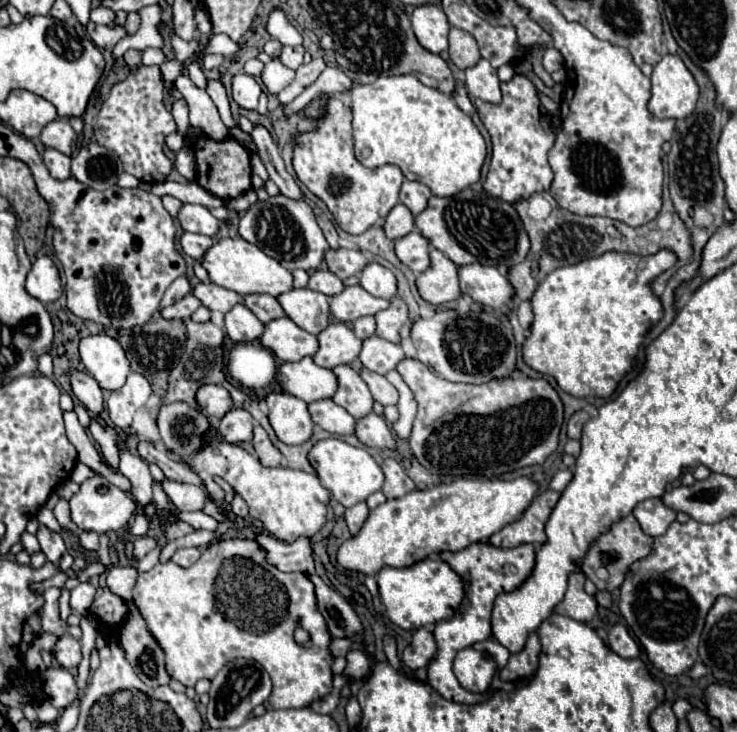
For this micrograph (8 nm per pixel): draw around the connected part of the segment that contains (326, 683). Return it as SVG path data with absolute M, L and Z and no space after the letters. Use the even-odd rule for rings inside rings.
M229 538L219 540L205 548L201 558L191 568L181 568L175 562L153 566L149 572L137 576L133 588L133 604L141 618L147 622L151 636L165 652L167 674L183 686L195 686L199 680L213 680L223 668L223 662L235 658L251 658L259 662L273 680L273 692L263 702L267 710L279 708L305 708L313 700L325 698L333 688L333 656L329 652L331 634L325 618L319 612L315 586L305 572L281 572L267 562L263 548L255 540ZM303 626L311 634L311 646L303 648L295 642L295 628Z

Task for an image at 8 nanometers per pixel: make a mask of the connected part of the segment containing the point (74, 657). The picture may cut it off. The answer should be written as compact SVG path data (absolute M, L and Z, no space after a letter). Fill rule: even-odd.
M63 634L55 648L53 648L53 658L63 666L63 668L77 668L81 662L81 644L75 640L71 634Z

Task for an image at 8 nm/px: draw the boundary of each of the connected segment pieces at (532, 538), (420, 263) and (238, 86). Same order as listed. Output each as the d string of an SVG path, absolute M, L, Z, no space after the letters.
M545 490L533 500L533 504L525 510L521 520L507 524L503 530L495 532L489 538L489 542L493 546L503 546L503 548L513 548L519 544L545 544L547 542L545 522L549 520L549 514L555 508L559 496L561 492Z
M413 230L411 234L399 238L395 242L395 252L397 252L397 258L407 264L413 272L423 272L427 270L429 266L429 240L419 232L419 230Z
M237 74L233 78L231 96L243 110L257 110L259 94L261 94L261 86L249 74Z

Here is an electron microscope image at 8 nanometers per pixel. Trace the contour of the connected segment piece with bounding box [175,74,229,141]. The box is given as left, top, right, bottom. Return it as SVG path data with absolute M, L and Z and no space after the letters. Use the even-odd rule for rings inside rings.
M181 74L175 80L175 88L183 94L183 98L189 104L189 122L195 128L201 128L210 138L221 141L229 136L229 130L221 122L217 108L209 94L205 90L195 88L195 84L189 80L189 76Z

